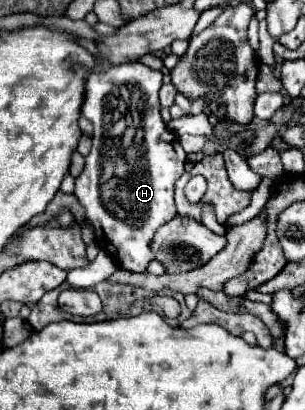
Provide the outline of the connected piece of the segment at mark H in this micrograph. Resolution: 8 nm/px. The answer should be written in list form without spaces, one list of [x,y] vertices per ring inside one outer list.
[[[114,66],[88,76],[86,100],[82,104],[82,116],[94,124],[94,138],[92,150],[86,156],[86,166],[76,178],[74,196],[84,206],[86,220],[96,230],[96,244],[108,252],[120,264],[120,268],[130,272],[146,272],[148,264],[154,260],[150,244],[156,230],[176,216],[174,184],[184,174],[186,162],[186,154],[176,154],[172,146],[176,136],[160,118],[160,86],[162,74],[148,66]]]

